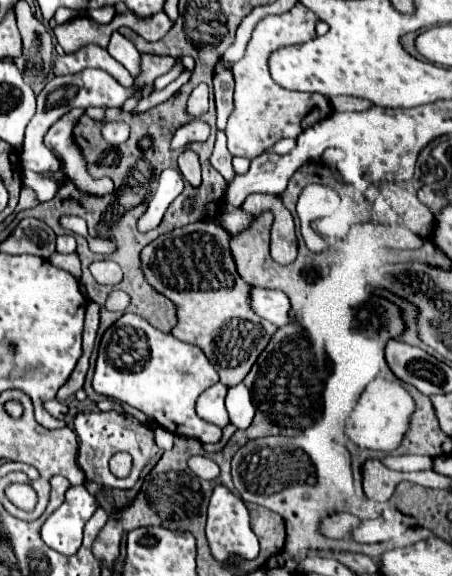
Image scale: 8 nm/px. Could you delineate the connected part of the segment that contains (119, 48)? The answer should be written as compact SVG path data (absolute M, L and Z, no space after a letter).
M114 32L114 34L112 34L112 40L110 40L110 44L108 44L106 50L108 50L134 78L138 78L138 76L142 74L140 54L138 54L138 50L134 48L134 44L130 44L130 40L126 40L124 36L120 36L118 32Z

